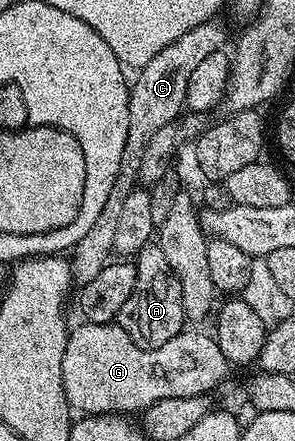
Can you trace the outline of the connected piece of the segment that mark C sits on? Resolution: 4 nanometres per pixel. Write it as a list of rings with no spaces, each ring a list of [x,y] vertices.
[[[219,20],[202,22],[197,28],[189,28],[185,36],[177,36],[169,48],[161,48],[149,64],[145,64],[138,71],[139,74],[130,83],[129,89],[129,136],[125,136],[125,152],[121,152],[121,168],[117,168],[117,180],[113,180],[113,188],[105,208],[101,208],[93,228],[81,236],[81,240],[74,246],[69,261],[76,283],[82,284],[93,280],[97,272],[107,265],[113,254],[113,235],[121,217],[121,204],[129,197],[129,192],[137,189],[137,179],[141,168],[141,159],[144,157],[146,145],[153,139],[165,124],[169,124],[184,113],[187,104],[187,81],[193,76],[197,64],[205,60],[205,56],[222,51],[227,42],[227,30]]]

